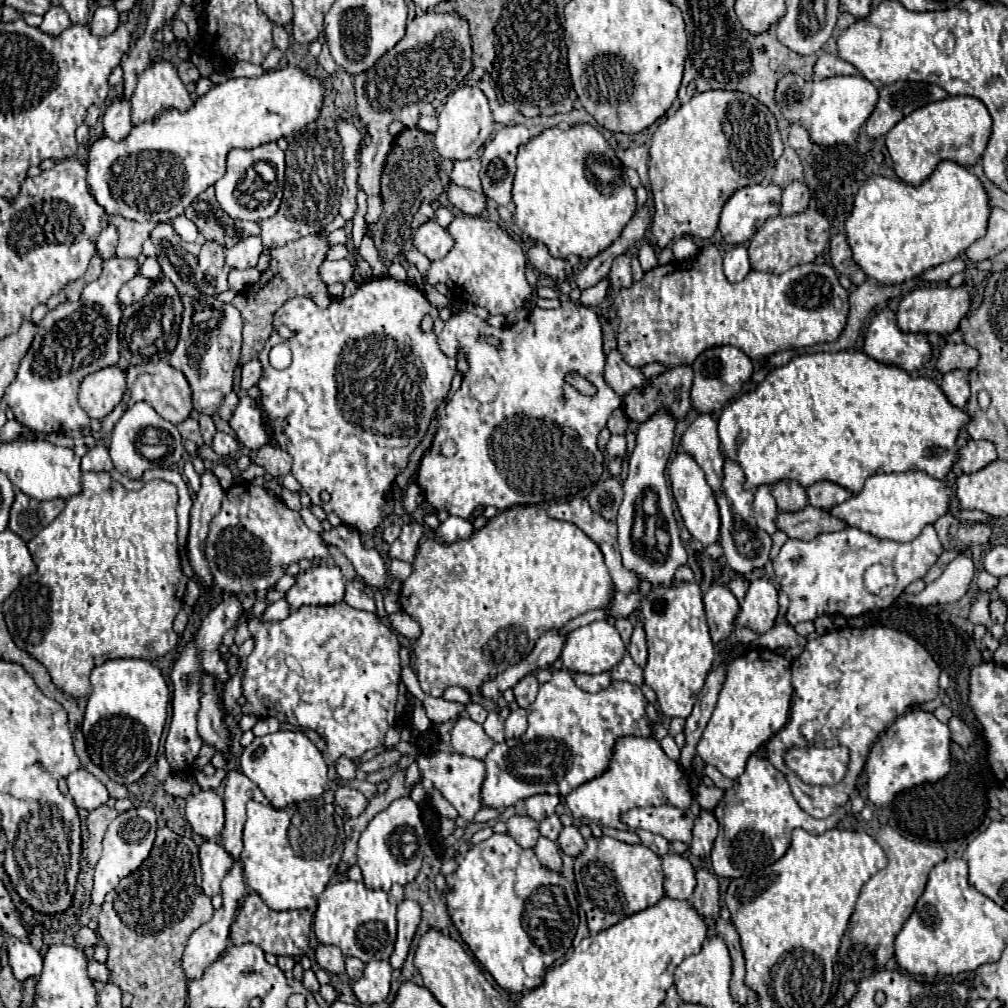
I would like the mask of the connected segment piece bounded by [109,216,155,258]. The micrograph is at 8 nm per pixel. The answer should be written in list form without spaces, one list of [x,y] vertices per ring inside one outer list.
[[[111,216],[109,222],[119,232],[119,244],[117,244],[119,258],[137,258],[141,254],[143,242],[149,238],[149,232],[155,228],[155,222],[135,222],[119,216]]]

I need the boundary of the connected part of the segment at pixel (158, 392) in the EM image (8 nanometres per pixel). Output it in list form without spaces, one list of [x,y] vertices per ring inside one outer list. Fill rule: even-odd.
[[[159,360],[159,362],[147,362],[143,366],[133,366],[127,370],[127,392],[123,396],[123,400],[117,404],[117,408],[105,416],[101,420],[101,430],[103,432],[111,432],[113,426],[117,424],[117,420],[123,416],[123,412],[127,410],[129,404],[135,404],[139,400],[147,400],[159,416],[163,416],[165,420],[173,422],[173,424],[181,424],[183,420],[189,418],[191,410],[193,410],[193,402],[191,402],[191,388],[187,378],[183,376],[181,370],[175,370],[169,360]]]

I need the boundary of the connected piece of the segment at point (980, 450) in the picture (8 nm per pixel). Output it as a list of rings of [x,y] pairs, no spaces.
[[[969,440],[963,448],[957,450],[957,462],[955,462],[955,472],[963,474],[973,474],[981,468],[985,468],[989,462],[997,460],[995,446],[987,440]]]

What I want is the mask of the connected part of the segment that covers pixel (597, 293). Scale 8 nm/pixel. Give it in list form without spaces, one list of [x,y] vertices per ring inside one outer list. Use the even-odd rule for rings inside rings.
[[[603,280],[603,282],[597,282],[595,286],[591,286],[591,288],[587,288],[587,290],[583,290],[581,292],[581,304],[585,304],[585,306],[599,306],[603,300],[605,300],[605,296],[607,296],[607,280]]]

